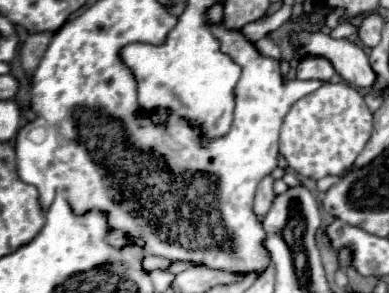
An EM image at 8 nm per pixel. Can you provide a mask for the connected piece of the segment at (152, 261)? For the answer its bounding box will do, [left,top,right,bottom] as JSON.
[142,256,174,272]

